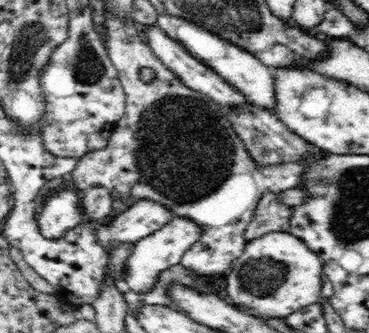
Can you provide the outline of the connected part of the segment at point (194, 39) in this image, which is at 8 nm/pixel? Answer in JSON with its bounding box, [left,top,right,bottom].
[157,16,276,111]

